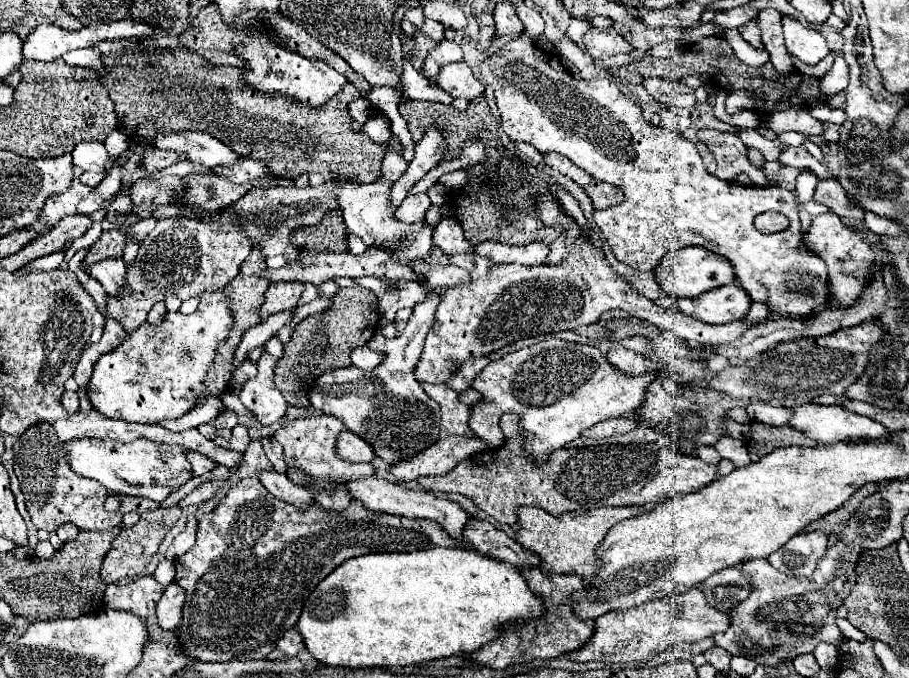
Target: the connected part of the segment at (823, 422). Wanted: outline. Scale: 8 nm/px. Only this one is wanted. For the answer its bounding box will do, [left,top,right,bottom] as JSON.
[789,403,887,443]

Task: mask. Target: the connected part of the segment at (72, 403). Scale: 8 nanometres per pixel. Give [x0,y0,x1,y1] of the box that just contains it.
[61,391,79,413]

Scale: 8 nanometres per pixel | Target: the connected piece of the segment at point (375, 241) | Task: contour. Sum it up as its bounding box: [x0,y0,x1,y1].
[337,111,437,267]

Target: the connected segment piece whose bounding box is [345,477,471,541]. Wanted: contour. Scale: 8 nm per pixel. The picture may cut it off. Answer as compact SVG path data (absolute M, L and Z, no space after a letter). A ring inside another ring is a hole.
M365 477L361 481L355 481L355 483L345 483L351 497L353 499L359 499L367 509L371 511L383 511L383 513L391 513L391 515L403 515L403 517L413 517L413 519L429 519L429 521L435 521L443 527L443 531L457 539L457 541L463 541L463 529L467 527L467 523L471 521L471 515L465 513L459 503L455 501L449 501L445 497L437 497L433 493L427 493L427 491L413 491L413 489L407 489L399 483L393 483L393 481L387 481L387 479L381 479L381 477Z

